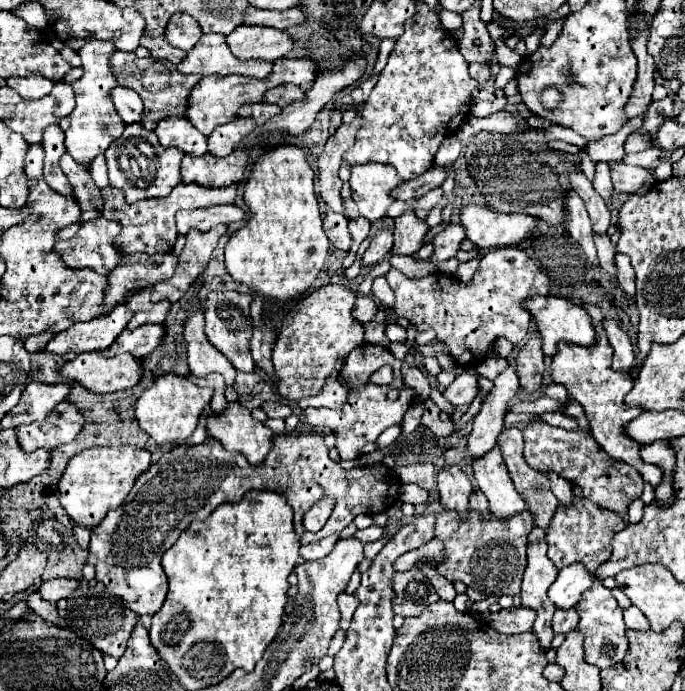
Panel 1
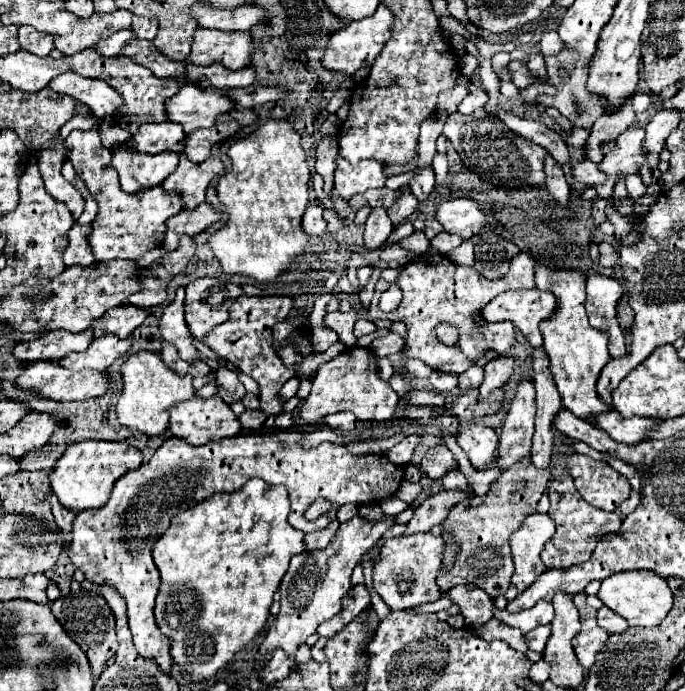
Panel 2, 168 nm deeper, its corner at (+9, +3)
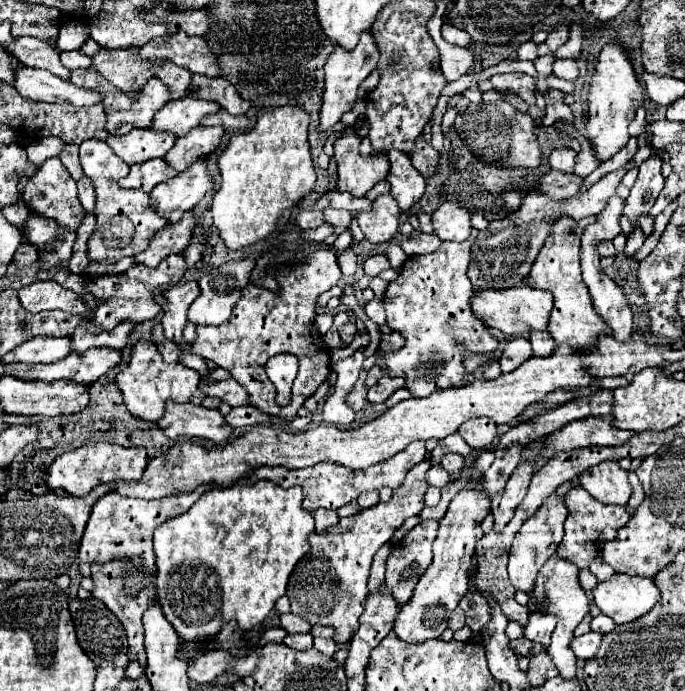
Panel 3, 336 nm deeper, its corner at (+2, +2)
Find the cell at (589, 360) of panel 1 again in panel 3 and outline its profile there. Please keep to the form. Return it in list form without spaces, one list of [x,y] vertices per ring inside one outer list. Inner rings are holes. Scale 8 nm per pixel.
[[[561,217],[553,225],[551,235],[543,243],[543,247],[531,267],[531,273],[529,273],[531,287],[551,291],[555,297],[555,305],[553,305],[551,319],[549,319],[551,337],[555,339],[557,345],[567,343],[567,345],[573,345],[573,349],[589,349],[589,347],[597,345],[597,337],[601,333],[611,333],[609,325],[605,325],[605,321],[595,313],[587,285],[581,279],[581,267],[579,267],[581,233],[583,233],[583,229],[576,221]]]

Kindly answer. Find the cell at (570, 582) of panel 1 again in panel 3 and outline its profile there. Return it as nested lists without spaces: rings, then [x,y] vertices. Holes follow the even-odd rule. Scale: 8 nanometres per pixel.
[[[531,613],[529,621],[523,627],[525,637],[549,647],[549,639],[551,639],[551,633],[555,629],[555,623],[557,623],[557,619],[549,613]]]

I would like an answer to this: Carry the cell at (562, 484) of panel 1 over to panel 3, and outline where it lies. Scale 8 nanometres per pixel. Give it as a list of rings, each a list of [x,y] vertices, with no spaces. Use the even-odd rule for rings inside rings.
[[[533,331],[529,341],[531,341],[533,353],[537,357],[549,357],[555,349],[555,341],[553,341],[553,337],[549,337],[549,331]]]

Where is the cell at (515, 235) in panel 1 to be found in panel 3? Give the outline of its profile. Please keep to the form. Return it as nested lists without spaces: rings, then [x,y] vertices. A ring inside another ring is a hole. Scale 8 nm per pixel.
[[[445,201],[437,211],[433,211],[431,221],[441,241],[467,241],[469,239],[471,213],[453,201]]]

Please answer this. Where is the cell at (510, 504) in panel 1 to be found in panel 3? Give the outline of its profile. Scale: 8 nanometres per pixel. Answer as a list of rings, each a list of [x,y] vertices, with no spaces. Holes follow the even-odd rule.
[[[481,417],[481,419],[473,419],[473,421],[463,423],[457,433],[465,439],[465,443],[471,449],[481,451],[481,449],[491,447],[493,439],[497,437],[497,427],[495,427],[495,423],[491,423],[491,419]]]

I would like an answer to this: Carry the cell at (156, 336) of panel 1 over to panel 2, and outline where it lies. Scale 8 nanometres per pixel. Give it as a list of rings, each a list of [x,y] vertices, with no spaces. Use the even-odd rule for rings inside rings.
[[[102,336],[94,338],[90,348],[84,352],[70,352],[60,360],[60,366],[70,370],[106,370],[114,360],[122,358],[132,346],[132,336],[122,340],[118,336]]]

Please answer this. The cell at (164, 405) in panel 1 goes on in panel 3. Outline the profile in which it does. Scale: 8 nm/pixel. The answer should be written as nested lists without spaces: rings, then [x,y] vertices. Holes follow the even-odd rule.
[[[137,341],[133,347],[131,361],[125,369],[121,369],[115,377],[117,387],[123,393],[123,401],[127,411],[147,423],[157,423],[161,419],[161,413],[165,413],[167,401],[187,403],[195,389],[199,387],[199,373],[195,369],[189,369],[185,365],[169,365],[163,361],[161,353],[157,351],[157,345],[151,341]]]

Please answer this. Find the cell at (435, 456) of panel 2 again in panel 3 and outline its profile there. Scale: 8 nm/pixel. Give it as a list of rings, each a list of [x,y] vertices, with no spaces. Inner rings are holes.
[[[453,433],[453,435],[441,439],[441,441],[437,443],[437,447],[431,451],[431,463],[433,463],[433,465],[439,465],[441,459],[443,459],[447,453],[471,455],[471,447],[461,439],[459,433]]]

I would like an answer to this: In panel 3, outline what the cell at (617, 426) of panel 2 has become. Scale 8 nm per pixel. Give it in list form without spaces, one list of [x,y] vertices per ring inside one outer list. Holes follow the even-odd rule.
[[[613,415],[609,417],[585,417],[577,419],[547,439],[545,459],[553,457],[557,451],[589,447],[589,445],[621,445],[635,433],[625,433],[613,429]]]

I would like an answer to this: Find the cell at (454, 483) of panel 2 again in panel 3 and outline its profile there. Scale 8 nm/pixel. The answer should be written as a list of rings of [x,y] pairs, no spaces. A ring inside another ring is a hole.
[[[445,455],[445,459],[441,461],[441,465],[447,469],[447,473],[449,475],[453,475],[453,473],[459,473],[459,471],[463,471],[465,469],[465,459],[461,457],[461,455]]]

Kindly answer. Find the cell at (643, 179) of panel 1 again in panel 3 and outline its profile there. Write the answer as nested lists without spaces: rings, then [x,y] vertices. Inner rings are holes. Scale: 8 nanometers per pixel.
[[[549,171],[539,181],[539,191],[547,193],[553,199],[575,197],[585,189],[587,189],[585,177],[573,177],[571,173],[561,173],[561,171]]]

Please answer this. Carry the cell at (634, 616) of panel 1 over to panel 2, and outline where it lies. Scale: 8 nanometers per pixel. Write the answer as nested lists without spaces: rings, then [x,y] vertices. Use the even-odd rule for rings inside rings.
[[[602,606],[598,612],[596,612],[596,620],[602,628],[606,628],[608,634],[614,634],[614,632],[626,632],[628,630],[628,624],[626,620],[622,620],[622,616],[618,616],[616,612],[610,612],[610,608]]]

